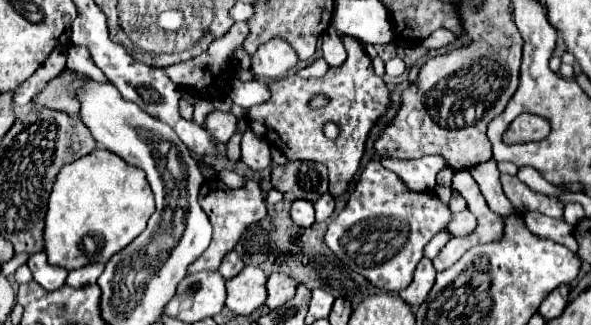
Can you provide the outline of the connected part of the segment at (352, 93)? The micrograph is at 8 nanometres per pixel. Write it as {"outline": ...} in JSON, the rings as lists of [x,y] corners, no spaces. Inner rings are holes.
{"outline":[[[346,35],[342,37],[342,43],[348,57],[340,67],[330,67],[324,77],[316,79],[288,75],[284,79],[272,81],[268,85],[270,99],[246,109],[246,119],[252,133],[270,143],[274,149],[282,151],[288,161],[312,159],[324,163],[330,173],[330,193],[334,197],[348,191],[348,185],[360,169],[360,159],[364,157],[364,147],[372,127],[392,105],[388,87],[382,77],[376,77],[372,59],[364,53],[362,43]],[[314,93],[324,93],[330,97],[330,103],[324,109],[310,111],[308,101]],[[324,123],[338,125],[340,131],[336,139],[328,139],[324,135]]]}

